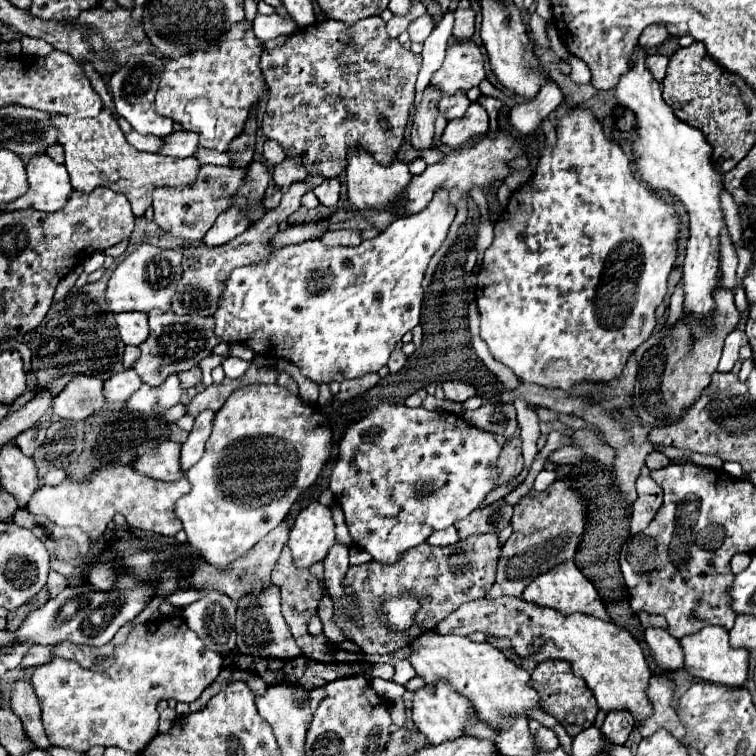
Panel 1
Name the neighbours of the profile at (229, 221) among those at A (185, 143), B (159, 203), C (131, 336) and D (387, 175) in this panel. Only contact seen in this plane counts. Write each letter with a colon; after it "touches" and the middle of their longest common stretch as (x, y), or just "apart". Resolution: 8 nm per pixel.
A: apart
B: touches (225, 211)
C: apart
D: apart

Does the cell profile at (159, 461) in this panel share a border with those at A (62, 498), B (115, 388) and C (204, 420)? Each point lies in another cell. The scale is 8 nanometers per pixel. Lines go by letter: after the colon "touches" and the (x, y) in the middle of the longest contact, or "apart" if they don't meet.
A: touches (152, 478)
B: apart
C: touches (179, 460)

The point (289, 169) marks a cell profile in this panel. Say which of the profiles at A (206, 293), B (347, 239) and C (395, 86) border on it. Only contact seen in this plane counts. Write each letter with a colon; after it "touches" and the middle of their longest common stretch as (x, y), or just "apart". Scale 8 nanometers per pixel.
A: touches (293, 183)
B: apart
C: touches (300, 161)

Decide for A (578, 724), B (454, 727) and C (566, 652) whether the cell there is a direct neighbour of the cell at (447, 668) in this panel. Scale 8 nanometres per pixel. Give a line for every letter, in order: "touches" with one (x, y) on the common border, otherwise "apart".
A: touches (535, 690)
B: touches (452, 687)
C: touches (449, 634)

